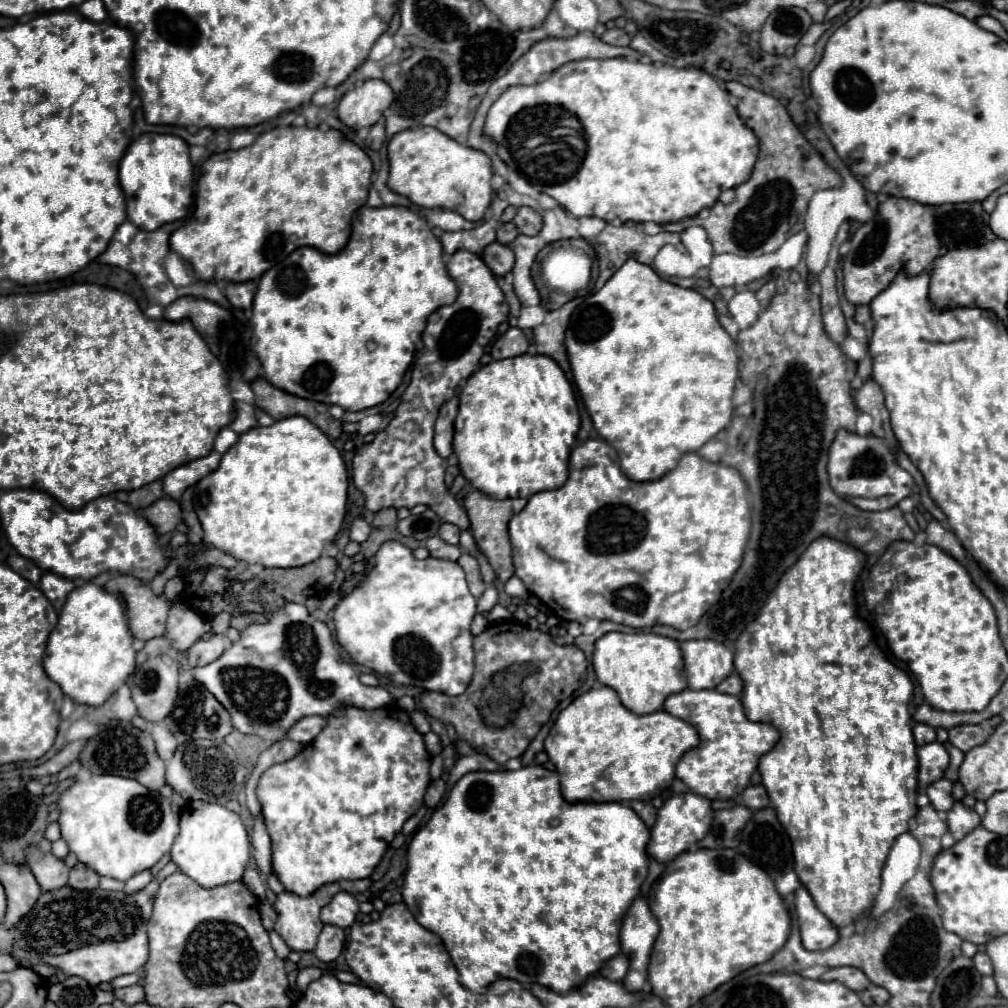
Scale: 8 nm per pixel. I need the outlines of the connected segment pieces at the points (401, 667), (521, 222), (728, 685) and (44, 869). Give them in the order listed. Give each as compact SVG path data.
M386 541L378 549L378 553L374 557L374 567L366 573L362 583L358 587L354 587L352 593L348 593L336 605L334 627L336 627L338 643L352 657L354 663L364 665L364 667L368 667L368 669L372 669L380 675L386 675L390 681L394 681L398 685L416 685L416 687L422 687L422 689L428 689L428 691L440 691L440 693L446 693L446 695L462 695L462 691L466 691L466 687L470 685L470 679L472 679L472 673L474 673L474 651L472 651L472 633L470 633L470 623L472 623L474 615L476 615L476 599L474 599L474 595L470 595L464 571L462 571L462 567L458 567L458 563L450 563L450 561L434 559L434 557L418 561L412 555L412 549L408 549L406 545L402 545L398 541Z
M520 207L514 217L514 225L524 235L538 235L538 231L542 229L542 215L532 207Z
M732 673L730 677L726 677L718 687L716 687L718 691L722 691L722 693L728 693L728 695L740 695L742 693L742 679L736 675L736 673Z
M30 847L30 869L38 879L42 891L54 891L68 883L68 867L62 859L54 859L52 853L42 853L38 847Z

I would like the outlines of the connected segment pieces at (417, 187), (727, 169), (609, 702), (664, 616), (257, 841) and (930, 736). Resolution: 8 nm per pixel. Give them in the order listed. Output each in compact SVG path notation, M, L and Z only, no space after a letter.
M434 127L406 129L388 143L388 187L420 207L440 207L460 213L468 221L480 221L492 201L492 167L484 151L454 141Z
M624 57L614 59L582 59L572 61L556 69L548 79L536 85L518 85L506 89L500 99L490 107L486 117L484 133L492 137L498 145L498 155L510 169L518 169L538 191L554 197L566 211L570 211L574 217L600 217L608 223L616 223L618 219L622 223L634 221L654 221L654 223L674 223L682 221L686 217L698 215L702 209L710 209L718 195L726 189L738 187L752 175L752 167L758 157L758 139L756 135L742 123L742 119L736 113L736 107L730 103L730 93L718 85L718 81L700 69L684 67L676 69L670 65L656 65L656 63L640 63L640 61L628 61Z
M610 687L578 695L554 721L544 749L560 775L566 801L650 801L674 781L678 759L700 743L694 727L666 711L634 715Z
M588 439L582 445L574 447L570 453L570 475L568 481L554 491L540 491L532 495L526 503L526 507L510 519L510 541L514 549L514 575L522 579L526 589L536 595L558 619L562 621L578 621L586 623L586 619L594 617L600 621L614 621L630 627L652 627L656 623L670 625L674 629L690 629L694 627L700 617L717 603L722 595L722 591L728 587L732 575L742 563L742 553L746 547L750 535L750 503L748 503L748 489L744 479L738 475L734 467L726 467L720 463L712 463L702 459L696 453L686 453L678 467L666 473L658 481L648 481L648 483L636 483L630 481L622 471L618 463L616 449L610 447L604 439Z
M262 815L254 819L254 833L252 833L252 845L254 845L254 857L262 873L272 873L272 849L270 849L270 837L264 825Z
M914 723L914 729L912 729L912 731L914 731L914 741L916 741L918 747L936 741L936 731L934 731L934 727L930 727L930 725Z

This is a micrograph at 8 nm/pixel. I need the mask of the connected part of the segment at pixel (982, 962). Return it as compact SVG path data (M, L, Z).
M976 953L974 965L982 975L992 975L992 963L990 963L990 957L986 953Z

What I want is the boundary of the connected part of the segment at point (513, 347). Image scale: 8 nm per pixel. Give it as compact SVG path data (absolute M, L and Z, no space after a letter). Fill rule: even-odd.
M510 327L494 345L492 345L492 357L494 359L508 359L516 355L524 355L528 349L528 341L518 327Z

